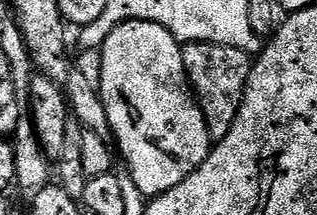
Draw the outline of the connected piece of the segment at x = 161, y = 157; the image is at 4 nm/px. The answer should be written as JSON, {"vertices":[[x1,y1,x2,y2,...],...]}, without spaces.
{"vertices":[[132,19,126,23,121,23,107,37,107,41,99,49,101,55,101,83,99,82,99,90,101,92,101,100,107,109,107,121,112,138,117,138,115,142,116,150,125,158,125,163,129,166,129,171,133,174,133,183,139,190,145,194,145,197,156,197,163,195,175,189,177,185,183,182,191,173,195,173,203,161,207,161,211,150,211,140,209,138,209,126,203,117,201,107,197,100,193,97,193,92,189,85,189,78,185,76,185,66,183,65,183,57,181,56,182,44,171,34,163,25,152,23,151,21,143,21,142,19]]}

